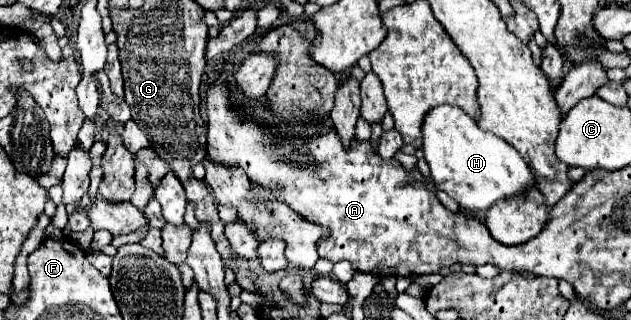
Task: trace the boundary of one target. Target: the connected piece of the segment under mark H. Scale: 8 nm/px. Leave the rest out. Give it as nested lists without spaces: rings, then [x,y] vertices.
[[[438,105],[428,111],[424,125],[424,159],[440,191],[446,191],[464,211],[488,211],[500,199],[524,197],[536,187],[530,167],[504,139],[484,133],[460,107]]]

